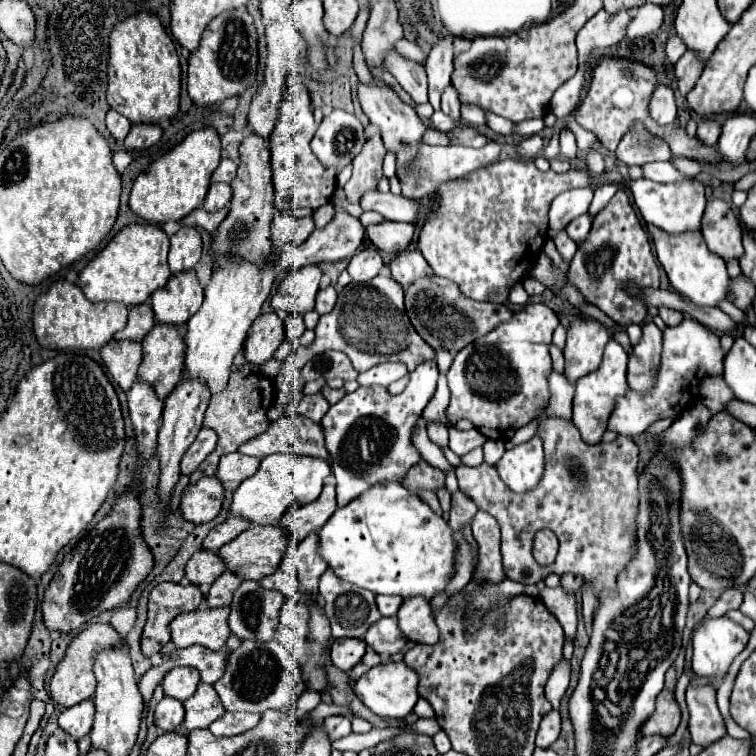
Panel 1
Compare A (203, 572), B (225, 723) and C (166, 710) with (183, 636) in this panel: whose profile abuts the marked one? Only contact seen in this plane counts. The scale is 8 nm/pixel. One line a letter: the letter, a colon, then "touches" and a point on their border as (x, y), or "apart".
A: apart
B: apart
C: apart

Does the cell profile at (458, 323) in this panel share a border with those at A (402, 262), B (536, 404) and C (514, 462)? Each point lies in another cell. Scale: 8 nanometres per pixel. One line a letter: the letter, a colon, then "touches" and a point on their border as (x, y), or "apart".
A: touches (417, 279)
B: touches (485, 334)
C: apart

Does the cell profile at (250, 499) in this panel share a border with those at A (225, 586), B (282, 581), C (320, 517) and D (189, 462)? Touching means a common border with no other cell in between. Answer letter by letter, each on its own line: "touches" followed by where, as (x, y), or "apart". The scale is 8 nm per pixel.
A: apart
B: apart
C: touches (302, 505)
D: apart

